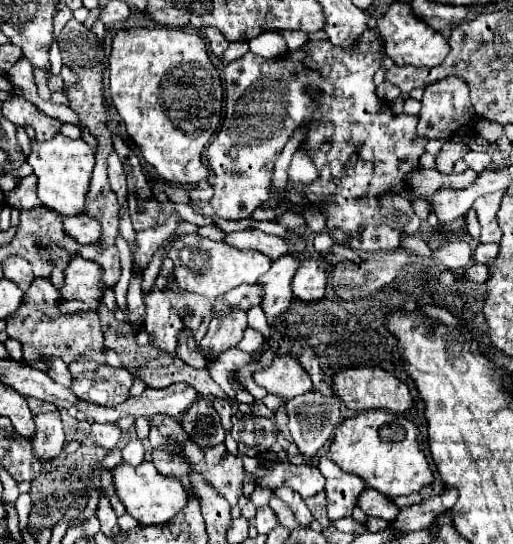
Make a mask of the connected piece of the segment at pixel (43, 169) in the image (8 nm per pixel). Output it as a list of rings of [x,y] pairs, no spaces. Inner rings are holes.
[[[59,133],[47,143],[37,143],[37,149],[31,151],[27,163],[33,167],[35,175],[39,177],[37,195],[47,209],[61,215],[85,213],[85,193],[89,191],[95,153],[83,139],[69,139]]]

